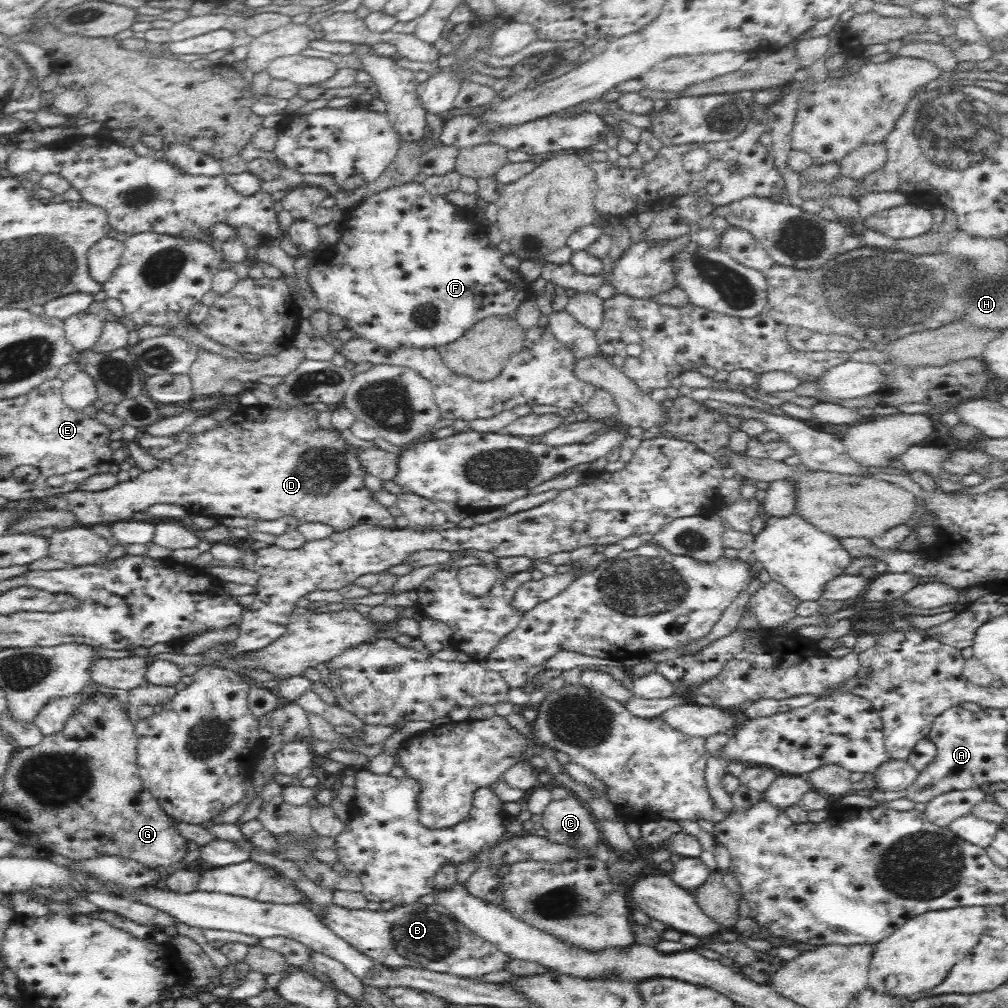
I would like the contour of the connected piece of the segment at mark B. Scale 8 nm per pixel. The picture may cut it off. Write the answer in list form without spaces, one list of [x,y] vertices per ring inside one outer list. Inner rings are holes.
[[[418,901],[386,911],[364,908],[352,910],[331,903],[318,916],[318,920],[360,954],[392,971],[410,967],[453,974],[460,978],[480,978],[488,972],[502,970],[504,962],[511,959],[492,943],[468,930],[438,903],[424,905]]]

